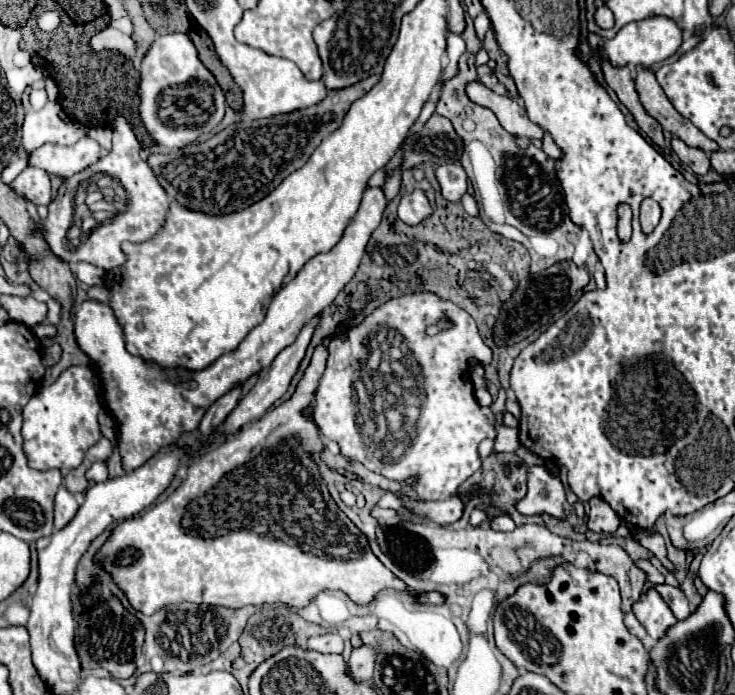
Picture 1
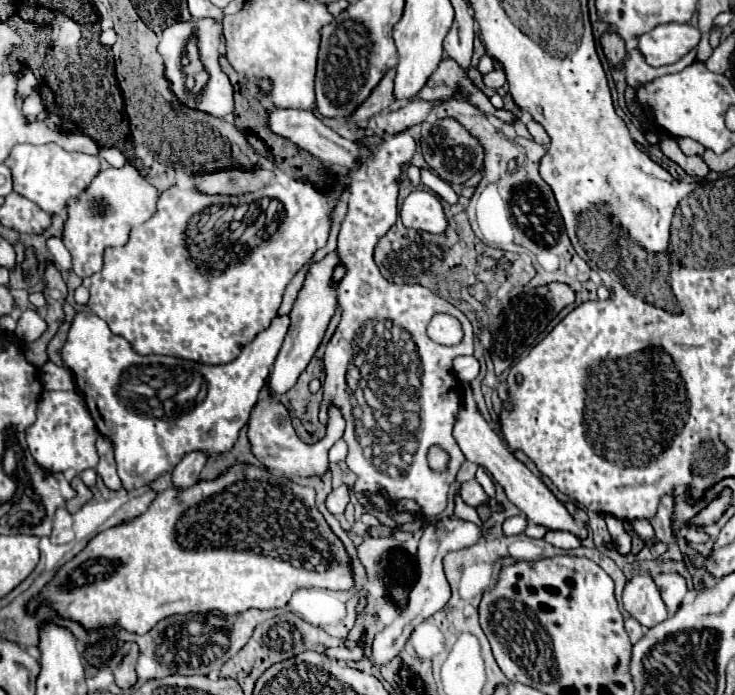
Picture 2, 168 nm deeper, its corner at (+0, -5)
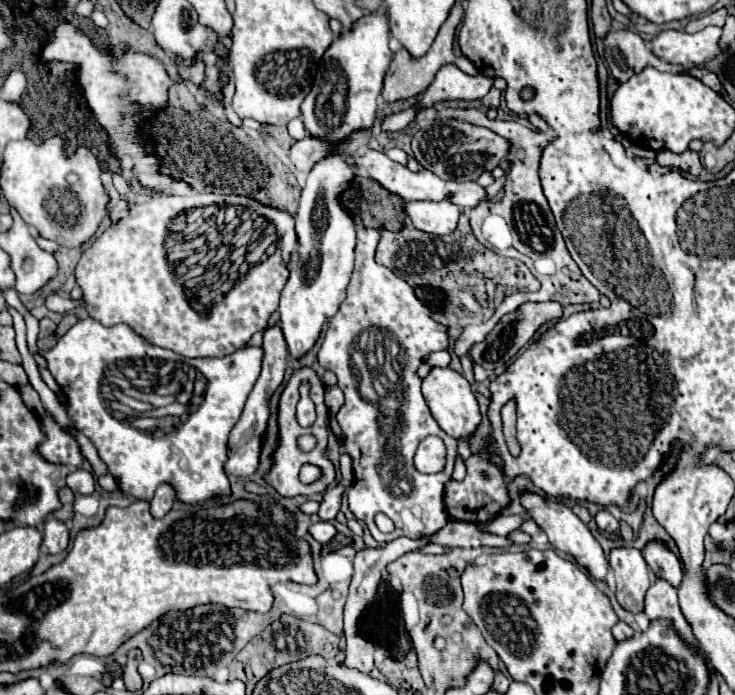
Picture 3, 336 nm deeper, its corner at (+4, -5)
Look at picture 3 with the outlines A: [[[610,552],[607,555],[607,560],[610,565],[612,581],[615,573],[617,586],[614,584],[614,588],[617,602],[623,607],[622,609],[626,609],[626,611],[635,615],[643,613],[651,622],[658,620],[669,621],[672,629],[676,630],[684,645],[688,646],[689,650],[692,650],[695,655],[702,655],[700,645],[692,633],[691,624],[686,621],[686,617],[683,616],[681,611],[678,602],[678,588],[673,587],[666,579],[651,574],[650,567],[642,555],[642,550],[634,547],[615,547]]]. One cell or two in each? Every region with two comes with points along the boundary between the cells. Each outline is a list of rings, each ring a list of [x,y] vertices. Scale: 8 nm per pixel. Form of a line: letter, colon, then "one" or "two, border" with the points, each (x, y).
A: two, border (651, 574), (650, 584), (643, 597), (642, 612)

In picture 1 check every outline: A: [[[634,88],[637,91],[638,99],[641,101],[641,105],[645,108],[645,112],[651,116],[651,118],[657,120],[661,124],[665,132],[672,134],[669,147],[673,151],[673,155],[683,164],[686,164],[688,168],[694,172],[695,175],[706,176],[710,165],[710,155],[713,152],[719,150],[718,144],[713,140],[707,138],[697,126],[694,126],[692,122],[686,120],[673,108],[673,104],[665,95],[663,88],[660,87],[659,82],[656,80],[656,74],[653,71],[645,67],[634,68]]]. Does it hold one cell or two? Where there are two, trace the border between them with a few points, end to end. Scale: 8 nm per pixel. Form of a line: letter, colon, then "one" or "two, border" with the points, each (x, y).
A: two, border (672, 137), (679, 137), (691, 147), (701, 149), (709, 155)

